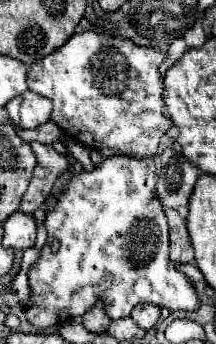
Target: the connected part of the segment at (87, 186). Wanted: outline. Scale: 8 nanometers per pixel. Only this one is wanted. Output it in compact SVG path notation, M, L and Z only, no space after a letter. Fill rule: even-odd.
M110 156L96 164L92 172L74 174L68 190L58 198L56 210L46 216L48 240L42 256L28 272L30 298L22 306L30 324L50 328L70 322L88 312L96 302L102 302L112 320L130 316L132 308L142 302L156 304L168 310L196 310L200 306L192 282L176 270L168 258L168 222L162 204L154 192L156 166L152 158L136 160L128 156Z

